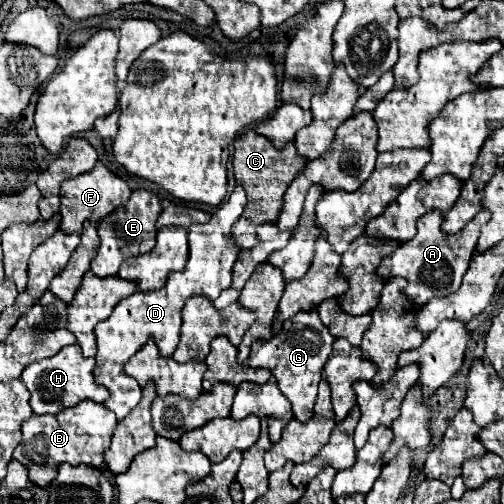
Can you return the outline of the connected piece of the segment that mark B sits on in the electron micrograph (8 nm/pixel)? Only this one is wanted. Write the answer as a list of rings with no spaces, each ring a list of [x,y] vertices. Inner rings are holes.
[[[83,400],[75,408],[63,408],[57,414],[43,414],[43,416],[35,414],[29,420],[23,422],[23,442],[19,444],[19,448],[15,448],[13,458],[23,462],[23,466],[29,472],[29,478],[35,484],[49,486],[55,480],[57,466],[61,462],[67,462],[67,464],[91,464],[93,456],[103,454],[109,448],[109,440],[111,440],[111,434],[115,430],[115,424],[117,424],[115,414],[111,410],[107,410],[103,404],[95,404],[91,400]]]

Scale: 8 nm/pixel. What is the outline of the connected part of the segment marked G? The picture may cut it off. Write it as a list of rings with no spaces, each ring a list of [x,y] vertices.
[[[317,306],[309,310],[297,312],[291,320],[283,324],[279,334],[275,334],[271,340],[255,340],[251,344],[251,356],[249,366],[253,368],[269,368],[273,376],[277,378],[279,390],[285,394],[285,398],[293,406],[293,416],[301,422],[311,420],[313,406],[317,398],[317,384],[321,380],[323,364],[327,362],[331,350],[333,350],[335,338],[327,330],[327,326],[319,320]]]

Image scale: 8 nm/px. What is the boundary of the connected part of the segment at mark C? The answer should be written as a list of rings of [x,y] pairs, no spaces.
[[[255,130],[243,132],[235,140],[235,152],[233,152],[233,170],[235,180],[245,184],[247,190],[247,208],[239,222],[251,224],[263,224],[265,220],[277,220],[279,212],[283,208],[283,194],[305,166],[305,158],[297,152],[295,142],[287,144],[283,150],[277,150],[267,138],[257,134]]]

